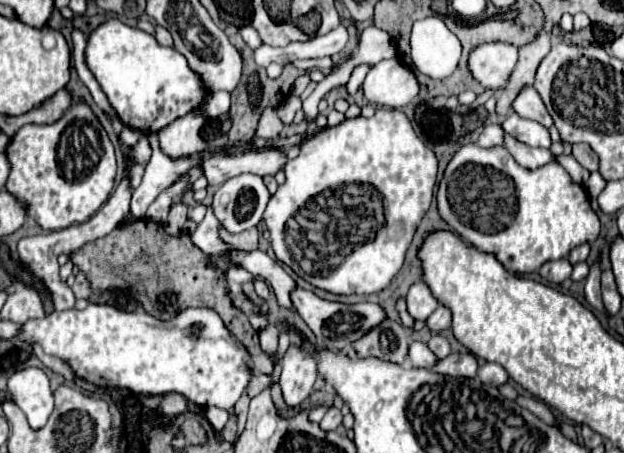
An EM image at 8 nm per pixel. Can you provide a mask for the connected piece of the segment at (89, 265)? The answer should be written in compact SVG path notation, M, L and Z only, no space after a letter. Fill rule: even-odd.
M135 220L129 224L121 224L117 226L111 234L97 238L85 246L81 246L79 250L71 252L69 258L73 260L73 264L79 266L81 272L85 272L91 280L93 290L113 290L113 288L131 288L133 298L137 298L145 310L151 310L151 314L155 314L157 318L173 318L177 314L177 308L187 308L187 306L207 306L213 308L221 314L223 322L227 324L227 328L239 338L239 342L243 342L243 346L249 350L251 354L251 366L255 372L263 372L263 374L271 374L275 364L277 364L277 356L269 356L261 350L259 346L259 332L249 324L249 318L245 312L241 312L229 298L229 286L227 286L227 270L231 266L235 266L227 256L217 254L203 254L203 250L199 250L193 242L189 232L179 232L177 236L169 236L165 232L165 226L161 222L153 222L153 220Z

